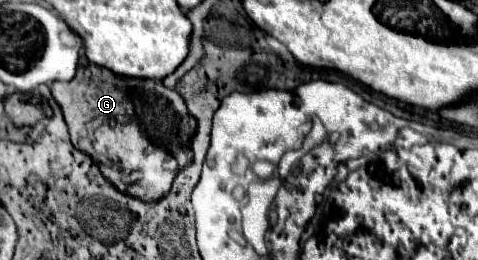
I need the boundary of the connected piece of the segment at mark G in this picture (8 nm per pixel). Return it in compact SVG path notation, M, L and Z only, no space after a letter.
M90 64L84 68L80 66L70 82L54 82L52 94L64 112L66 124L70 126L72 142L78 150L84 150L80 146L80 140L84 138L86 126L92 124L94 150L90 150L90 158L98 164L102 176L108 182L112 182L122 194L128 194L142 202L158 202L170 192L176 174L194 160L190 142L196 134L196 120L188 112L184 98L176 90L166 88L158 80L124 78L124 76L116 76L108 68Z

